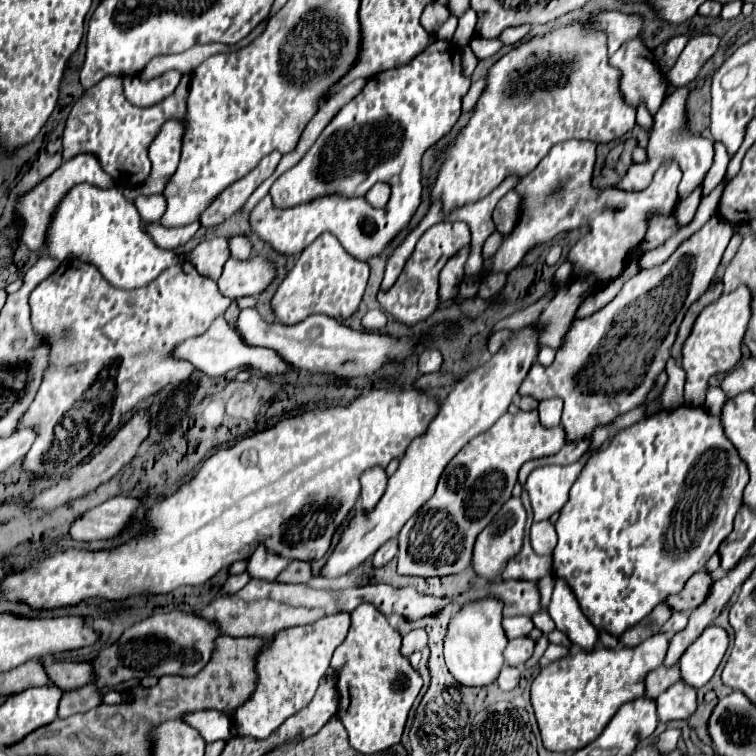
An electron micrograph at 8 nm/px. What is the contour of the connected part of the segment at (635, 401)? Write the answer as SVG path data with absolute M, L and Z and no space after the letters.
M712 216L696 234L692 234L686 242L682 242L680 248L664 264L632 276L610 304L606 304L602 310L598 310L592 316L574 320L572 324L574 334L566 334L564 346L558 350L558 360L554 360L552 366L548 368L536 362L536 366L532 366L528 378L520 386L520 396L530 394L536 400L544 400L552 396L562 398L564 400L562 428L566 432L568 444L592 438L596 426L608 426L614 422L616 416L626 414L636 406L642 406L646 396L654 388L658 374L664 370L670 358L670 348L676 340L676 332L686 310L708 290L712 278L716 276L720 258L730 238L732 238L730 224L720 216Z

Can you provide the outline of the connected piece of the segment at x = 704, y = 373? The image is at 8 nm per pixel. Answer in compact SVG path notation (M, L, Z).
M740 286L734 292L722 294L696 318L692 334L684 342L682 350L682 368L686 370L686 406L704 406L710 376L732 370L740 362L740 344L752 314L750 302L750 290L746 286Z

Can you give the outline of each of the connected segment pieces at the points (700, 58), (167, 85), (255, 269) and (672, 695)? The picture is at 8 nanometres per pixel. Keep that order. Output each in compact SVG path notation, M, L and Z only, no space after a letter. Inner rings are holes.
M702 34L691 38L681 52L674 66L667 73L669 82L684 86L694 80L701 67L714 55L720 38L712 34Z
M168 70L162 76L152 78L152 80L140 80L138 76L122 78L122 84L124 84L126 98L132 104L136 104L136 106L152 106L152 104L164 100L166 96L170 96L176 90L182 76L184 74L178 72L178 70Z
M252 256L248 260L230 258L224 264L218 288L226 298L236 300L242 296L256 296L264 292L274 278L276 264L264 256Z
M676 682L656 698L656 704L660 722L688 720L696 710L696 690L684 686L682 682Z

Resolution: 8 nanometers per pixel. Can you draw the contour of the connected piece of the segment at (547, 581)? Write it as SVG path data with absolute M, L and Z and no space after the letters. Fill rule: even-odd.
M547 575L541 578L538 581L538 588L539 588L540 595L541 595L541 605L543 609L546 609L550 602L551 595L553 592L554 577L552 575Z

